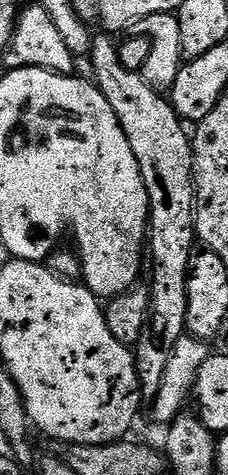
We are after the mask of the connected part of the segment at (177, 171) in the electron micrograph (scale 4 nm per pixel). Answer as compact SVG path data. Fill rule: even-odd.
M104 32L97 33L97 38L93 37L90 42L90 59L92 58L92 70L96 73L94 84L102 92L102 96L106 96L110 108L114 108L114 116L118 116L118 124L122 124L122 132L126 132L126 140L130 140L130 148L134 151L134 160L138 160L138 168L142 172L142 180L146 184L146 192L148 193L148 236L146 239L146 250L150 255L150 266L152 262L152 286L150 285L150 293L148 296L148 311L146 312L146 324L142 324L142 336L138 336L134 347L134 357L136 359L136 375L140 381L140 392L145 399L150 400L156 394L158 384L162 384L162 376L166 372L166 364L170 360L170 356L174 352L174 344L178 344L178 340L185 337L188 325L186 324L186 280L188 279L188 269L190 268L190 256L193 250L197 249L198 239L196 236L196 189L194 188L194 176L192 175L192 139L189 131L186 129L185 123L177 116L176 109L172 106L171 101L161 91L156 90L150 84L146 84L143 73L128 70L122 64L120 59L120 51L117 43L111 42L109 35Z

